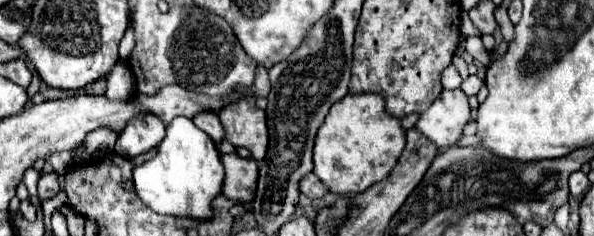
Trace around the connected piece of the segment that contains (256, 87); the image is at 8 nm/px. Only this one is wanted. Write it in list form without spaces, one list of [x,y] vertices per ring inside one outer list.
[[[263,66],[257,68],[257,76],[255,76],[255,84],[251,86],[251,96],[259,98],[259,96],[267,96],[271,90],[271,84],[269,84],[269,76],[267,76],[267,70]]]

